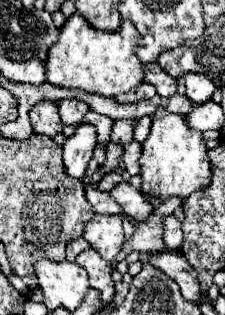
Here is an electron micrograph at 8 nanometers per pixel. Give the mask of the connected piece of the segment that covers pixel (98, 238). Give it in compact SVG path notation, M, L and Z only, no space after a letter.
M94 215L82 235L106 261L112 261L124 245L122 215Z

